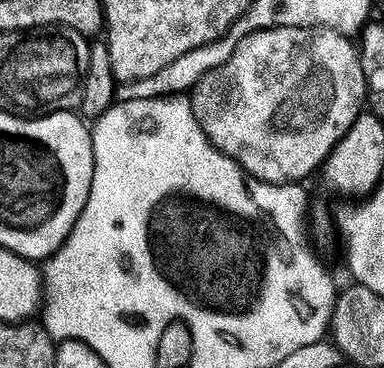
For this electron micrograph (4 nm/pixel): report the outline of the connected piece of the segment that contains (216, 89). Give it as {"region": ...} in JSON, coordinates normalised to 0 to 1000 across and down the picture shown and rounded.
{"region":[[[708,71],[698,82],[674,82],[651,98],[641,98],[609,130],[609,141],[596,152],[586,171],[534,204],[510,223],[495,245],[500,269],[500,302],[505,326],[526,348],[526,359],[589,424],[599,424],[617,440],[643,473],[656,484],[669,484],[685,495],[711,495],[714,500],[781,500],[794,489],[799,473],[813,473],[836,459],[839,443],[854,418],[875,399],[880,380],[922,337],[922,326],[943,304],[943,291],[953,277],[953,247],[948,239],[948,209],[938,182],[938,152],[919,106],[901,92],[883,92],[859,71]]]}

